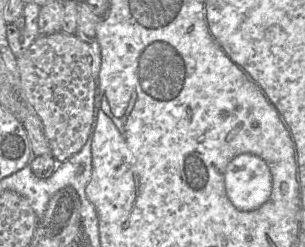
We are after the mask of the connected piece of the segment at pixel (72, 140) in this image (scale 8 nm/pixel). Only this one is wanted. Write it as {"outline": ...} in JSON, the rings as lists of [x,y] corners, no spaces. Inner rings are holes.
{"outline":[[[63,31],[39,35],[17,58],[17,64],[21,98],[41,120],[52,155],[62,163],[83,148],[93,122],[98,85],[92,69],[90,44],[76,34]]]}

